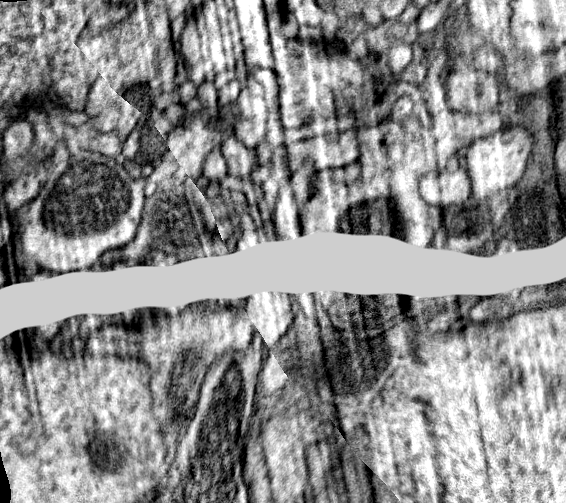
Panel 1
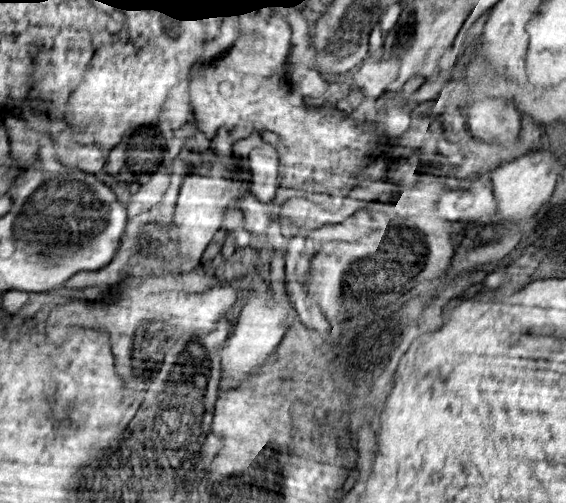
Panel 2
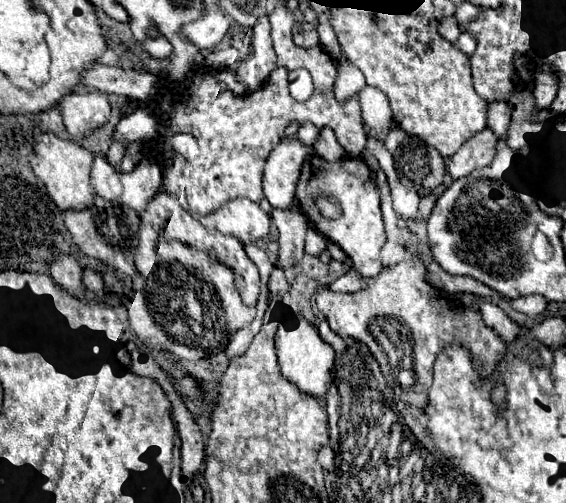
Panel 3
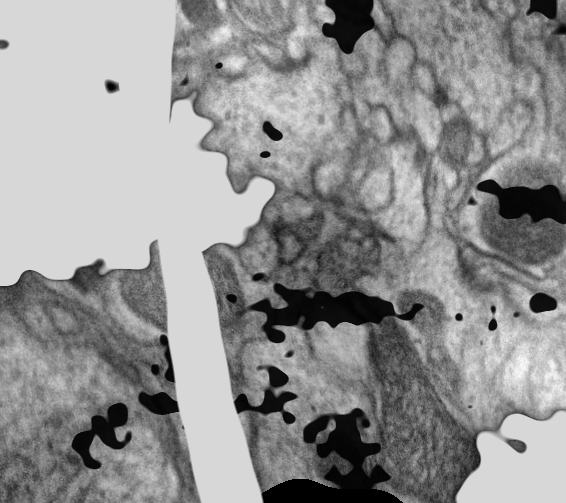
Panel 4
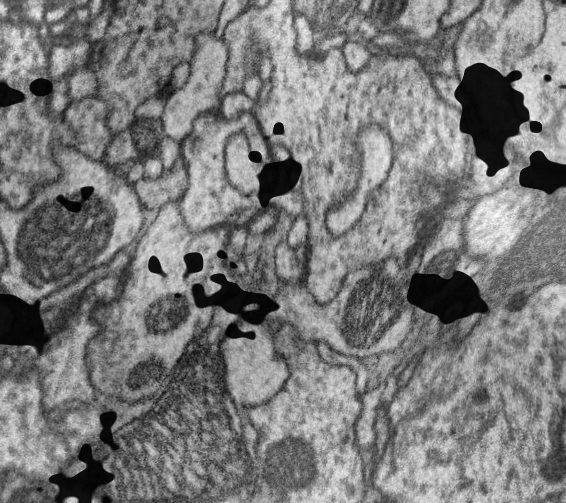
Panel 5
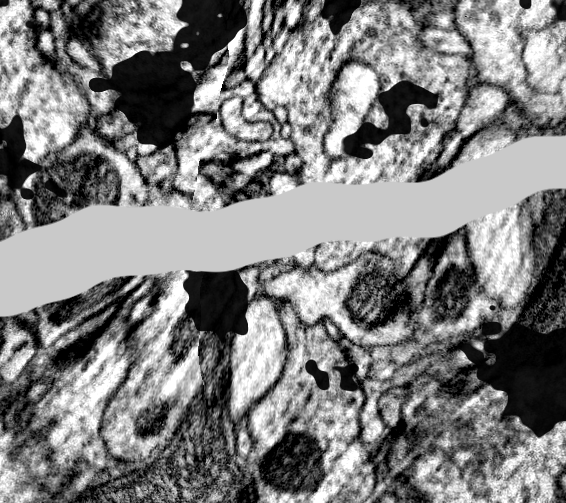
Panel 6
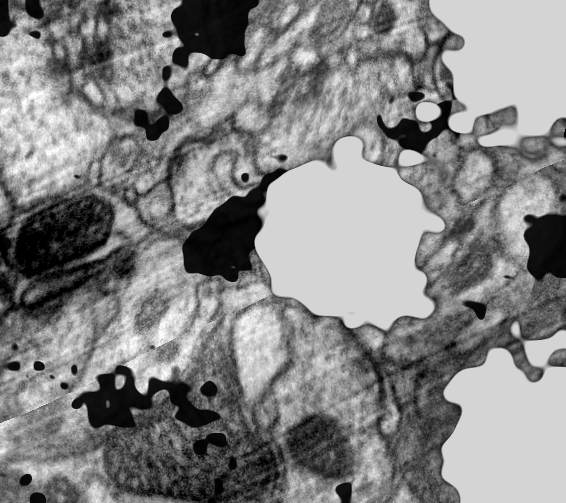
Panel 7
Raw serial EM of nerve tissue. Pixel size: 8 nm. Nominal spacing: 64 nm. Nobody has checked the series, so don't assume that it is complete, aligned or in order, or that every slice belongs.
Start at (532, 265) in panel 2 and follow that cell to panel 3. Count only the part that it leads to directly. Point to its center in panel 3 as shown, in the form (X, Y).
(64, 271)

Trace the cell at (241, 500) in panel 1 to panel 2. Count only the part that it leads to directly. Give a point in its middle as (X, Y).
(212, 447)

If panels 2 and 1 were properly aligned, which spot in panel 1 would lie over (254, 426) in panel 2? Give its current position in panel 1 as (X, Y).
(287, 450)

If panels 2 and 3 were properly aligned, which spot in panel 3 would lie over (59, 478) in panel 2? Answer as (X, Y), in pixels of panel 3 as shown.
(487, 487)

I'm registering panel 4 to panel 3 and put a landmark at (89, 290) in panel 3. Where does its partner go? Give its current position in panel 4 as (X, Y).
(51, 321)

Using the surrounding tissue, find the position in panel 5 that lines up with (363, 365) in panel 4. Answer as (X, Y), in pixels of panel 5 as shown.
(238, 377)

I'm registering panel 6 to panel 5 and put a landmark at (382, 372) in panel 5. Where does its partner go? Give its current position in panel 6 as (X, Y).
(388, 367)

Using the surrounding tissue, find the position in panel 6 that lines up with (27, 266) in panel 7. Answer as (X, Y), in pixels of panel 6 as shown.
(56, 314)

